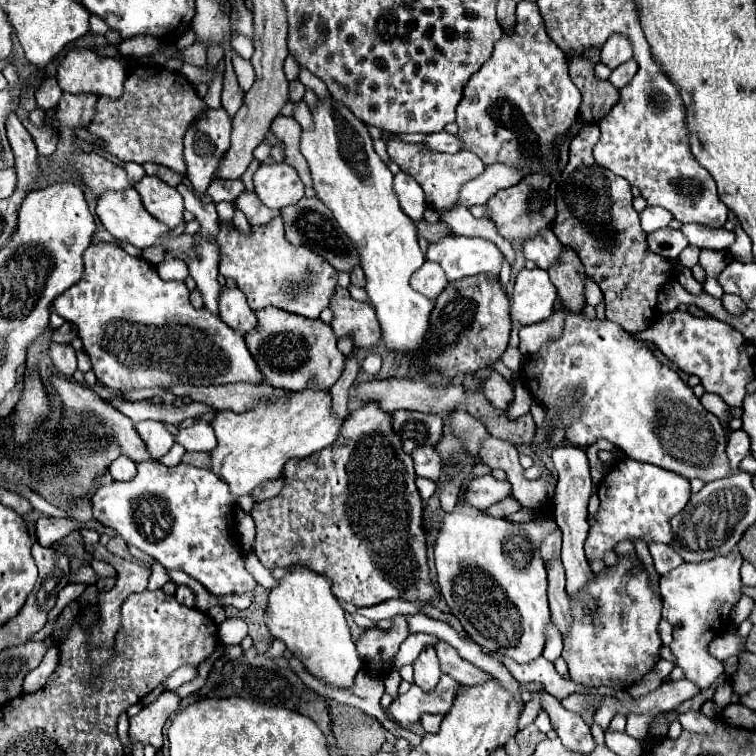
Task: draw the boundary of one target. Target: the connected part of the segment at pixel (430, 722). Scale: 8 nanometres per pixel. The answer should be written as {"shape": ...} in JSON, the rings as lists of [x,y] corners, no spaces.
{"shape":[[[422,715],[422,727],[426,733],[438,733],[440,731],[440,721],[442,715]]]}

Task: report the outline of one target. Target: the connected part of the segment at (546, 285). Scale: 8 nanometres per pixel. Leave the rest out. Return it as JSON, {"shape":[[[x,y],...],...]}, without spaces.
{"shape":[[[522,269],[514,281],[510,317],[520,325],[534,325],[552,315],[556,303],[556,287],[544,269]]]}

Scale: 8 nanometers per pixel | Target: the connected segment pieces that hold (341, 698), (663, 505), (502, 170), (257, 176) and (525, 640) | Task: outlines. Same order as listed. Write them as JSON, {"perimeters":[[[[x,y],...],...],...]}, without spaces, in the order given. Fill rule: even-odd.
{"perimeters":[[[[286,655],[286,659],[290,663],[290,669],[302,679],[302,683],[306,683],[306,687],[310,687],[312,691],[316,691],[318,695],[322,695],[326,699],[334,699],[334,701],[344,703],[344,705],[354,705],[354,707],[362,709],[364,713],[376,717],[396,737],[408,739],[412,748],[415,748],[421,743],[422,738],[420,736],[412,735],[408,729],[402,729],[396,723],[392,723],[390,717],[386,715],[386,711],[380,707],[380,697],[384,693],[382,679],[374,679],[368,673],[358,673],[352,687],[348,687],[348,689],[330,687],[328,683],[322,683],[320,679],[314,679],[314,675],[310,675],[306,671],[306,667],[302,667],[302,663],[298,663],[298,659],[294,659],[294,655],[292,657]]],[[[620,459],[612,471],[598,485],[600,509],[590,523],[590,533],[586,539],[586,557],[602,559],[608,549],[622,539],[644,539],[646,543],[670,543],[672,529],[670,517],[682,511],[690,499],[690,481],[682,475],[666,471],[656,465],[646,465],[632,459]]],[[[504,163],[490,165],[482,175],[468,181],[460,191],[460,205],[472,207],[472,205],[484,205],[490,197],[494,197],[498,191],[512,187],[514,183],[522,181],[522,171],[514,171],[514,167],[506,167]]],[[[262,163],[254,173],[254,191],[270,209],[296,205],[304,197],[304,185],[288,163]]],[[[464,489],[460,491],[460,499],[454,511],[444,513],[434,543],[440,593],[452,615],[462,623],[468,639],[478,643],[482,651],[506,655],[518,663],[528,663],[540,657],[544,649],[544,631],[550,617],[550,609],[546,597],[548,581],[540,547],[542,539],[556,529],[556,523],[554,519],[544,517],[528,523],[514,523],[506,517],[492,517],[476,507],[470,507],[462,493]]]]}

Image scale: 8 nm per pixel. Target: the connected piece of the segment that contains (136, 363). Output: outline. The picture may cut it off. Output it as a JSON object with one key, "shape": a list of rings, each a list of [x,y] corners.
{"shape":[[[114,243],[90,245],[84,251],[82,279],[54,299],[54,309],[68,323],[76,325],[98,381],[110,389],[124,393],[146,387],[172,387],[178,383],[226,385],[238,381],[260,383],[264,379],[246,349],[244,337],[208,309],[194,309],[184,281],[162,281],[152,263],[128,255]]]}

